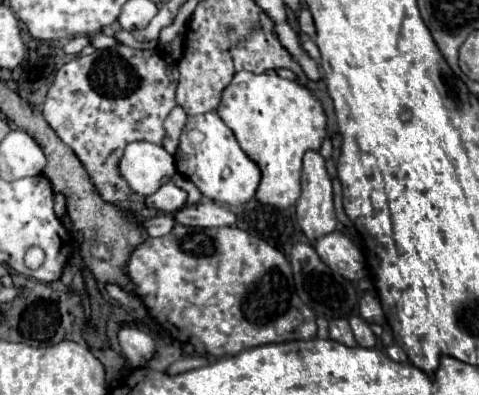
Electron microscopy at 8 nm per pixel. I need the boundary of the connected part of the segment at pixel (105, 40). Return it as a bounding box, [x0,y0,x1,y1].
[90,33,116,49]

